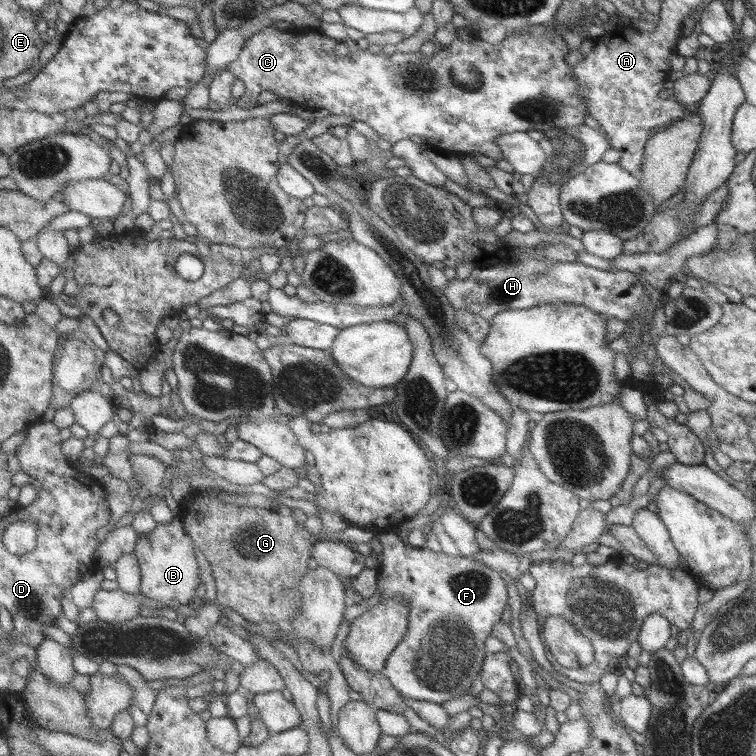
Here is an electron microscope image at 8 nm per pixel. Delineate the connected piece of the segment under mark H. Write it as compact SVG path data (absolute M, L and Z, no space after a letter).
M527 258L511 266L476 268L464 280L450 280L443 293L456 310L462 309L470 314L478 314L478 317L488 322L503 310L522 310L536 304L560 301L585 306L596 314L601 314L605 320L620 320L620 322L629 323L630 320L638 318L648 326L648 330L652 329L653 316L649 306L650 301L644 294L644 284L637 279L635 274L621 270L605 271L579 262L538 262L533 258Z

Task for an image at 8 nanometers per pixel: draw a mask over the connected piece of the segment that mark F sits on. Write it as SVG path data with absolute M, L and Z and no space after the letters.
M393 531L376 537L382 543L376 562L381 600L401 596L410 603L407 633L386 659L382 674L402 696L414 700L441 704L470 693L488 653L486 639L508 604L507 582L471 558L406 546Z

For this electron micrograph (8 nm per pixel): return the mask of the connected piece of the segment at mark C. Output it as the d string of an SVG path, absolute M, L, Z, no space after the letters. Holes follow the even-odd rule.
M271 26L262 32L257 32L243 48L242 54L234 61L227 70L234 71L246 84L245 94L237 101L237 104L244 109L256 108L260 106L260 96L264 92L272 92L283 98L288 98L292 102L300 102L302 108L306 110L316 110L326 108L330 114L344 114L352 116L354 121L366 122L368 126L372 127L377 132L380 139L388 141L393 144L402 139L410 139L412 136L419 136L425 138L428 148L436 150L440 153L449 154L449 152L461 152L463 156L470 155L471 152L478 152L490 158L499 161L502 160L501 151L497 146L497 138L502 134L510 134L512 132L530 132L539 131L543 134L553 129L566 129L583 126L587 111L587 104L583 99L583 94L579 91L579 82L573 77L572 66L564 61L569 48L567 47L564 39L556 33L556 31L549 26L527 27L523 32L518 34L508 34L507 37L498 45L491 45L483 41L480 37L474 43L463 41L456 38L450 46L444 46L442 50L435 52L432 56L427 56L419 52L411 52L406 54L404 52L396 51L392 55L386 55L383 52L379 54L372 54L366 50L362 41L353 40L350 37L344 40L337 41L331 37L327 37L324 33L317 31L308 34L292 34L289 30L280 30L276 26ZM336 44L344 44L348 47L349 54L346 56L336 55L334 47Z

